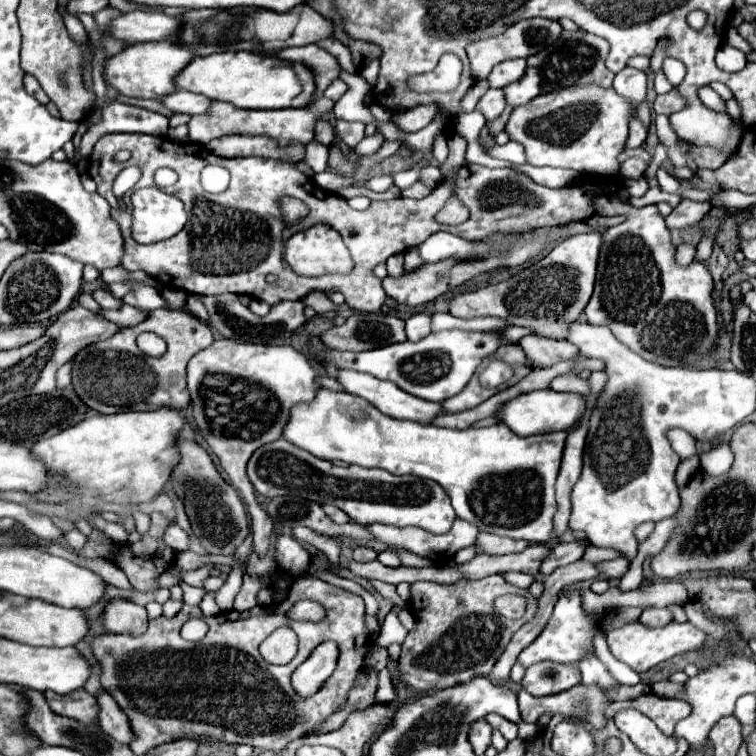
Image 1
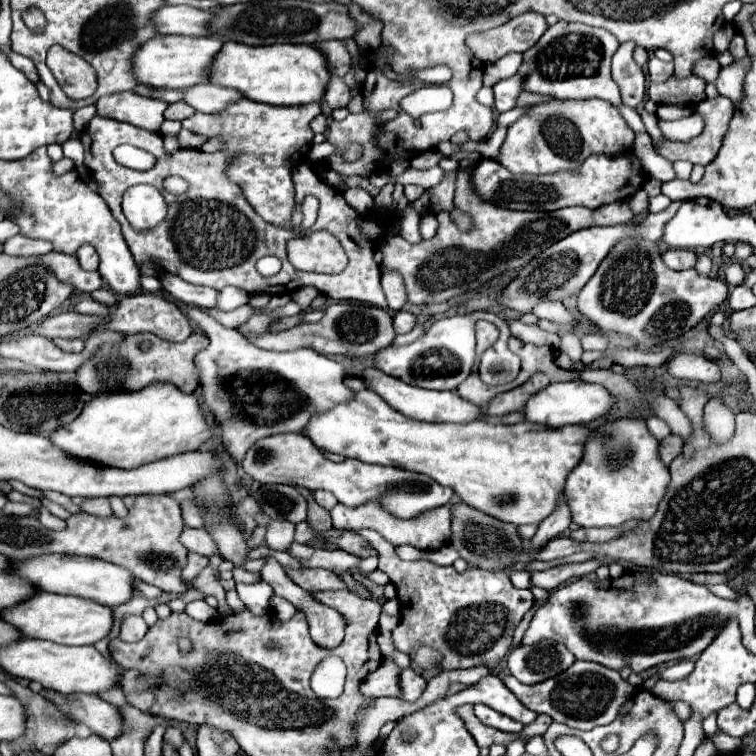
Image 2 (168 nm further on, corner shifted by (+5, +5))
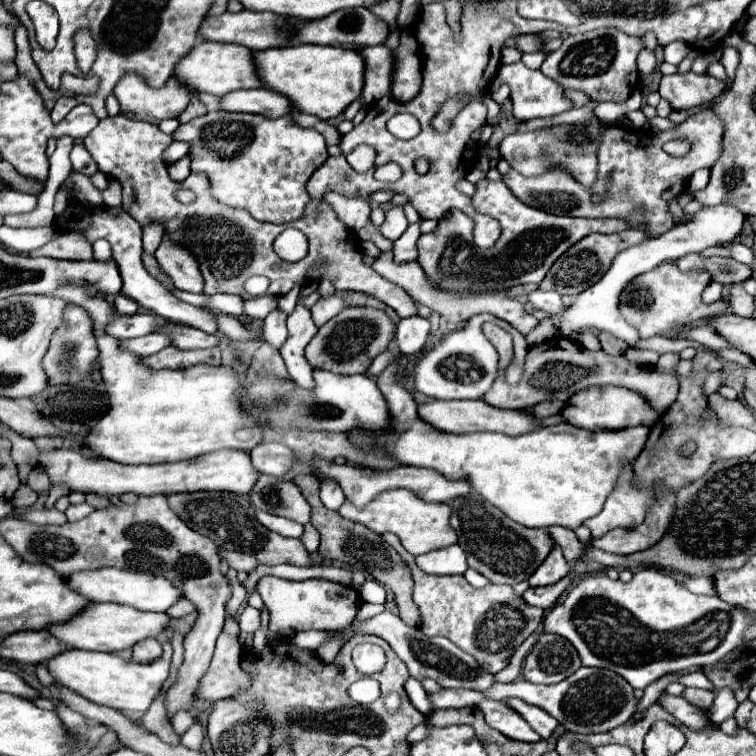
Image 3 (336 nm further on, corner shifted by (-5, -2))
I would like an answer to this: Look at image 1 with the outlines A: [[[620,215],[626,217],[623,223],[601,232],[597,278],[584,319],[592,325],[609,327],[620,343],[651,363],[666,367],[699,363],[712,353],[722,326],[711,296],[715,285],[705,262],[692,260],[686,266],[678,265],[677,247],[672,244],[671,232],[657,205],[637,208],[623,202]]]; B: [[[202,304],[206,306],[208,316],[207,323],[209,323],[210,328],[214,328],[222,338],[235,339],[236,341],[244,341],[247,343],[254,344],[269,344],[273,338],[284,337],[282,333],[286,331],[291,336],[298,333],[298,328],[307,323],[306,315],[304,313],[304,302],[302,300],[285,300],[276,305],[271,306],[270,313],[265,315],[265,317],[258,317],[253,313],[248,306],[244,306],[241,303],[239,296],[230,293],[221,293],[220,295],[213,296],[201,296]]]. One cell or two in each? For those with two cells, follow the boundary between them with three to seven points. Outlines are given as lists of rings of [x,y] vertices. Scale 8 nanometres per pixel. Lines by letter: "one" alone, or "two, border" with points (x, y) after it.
A: one
B: one

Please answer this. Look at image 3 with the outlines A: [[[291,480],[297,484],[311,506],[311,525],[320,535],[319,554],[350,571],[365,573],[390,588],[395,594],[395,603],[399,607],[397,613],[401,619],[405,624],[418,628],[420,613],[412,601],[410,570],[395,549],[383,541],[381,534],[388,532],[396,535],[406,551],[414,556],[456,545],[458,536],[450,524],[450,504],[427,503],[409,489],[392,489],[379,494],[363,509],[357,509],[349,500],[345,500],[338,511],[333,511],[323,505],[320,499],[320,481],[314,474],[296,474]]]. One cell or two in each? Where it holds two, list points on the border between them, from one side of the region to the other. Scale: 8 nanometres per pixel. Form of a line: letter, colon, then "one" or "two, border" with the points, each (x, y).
A: two, border (338, 511), (341, 516), (363, 524), (380, 535)

